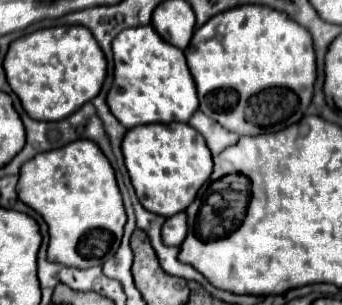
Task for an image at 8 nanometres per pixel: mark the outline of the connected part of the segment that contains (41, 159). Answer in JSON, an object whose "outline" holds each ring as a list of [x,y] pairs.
{"outline":[[[74,140],[54,152],[42,152],[20,168],[18,196],[48,224],[48,260],[90,268],[104,264],[122,240],[126,212],[114,168],[94,140]]]}

